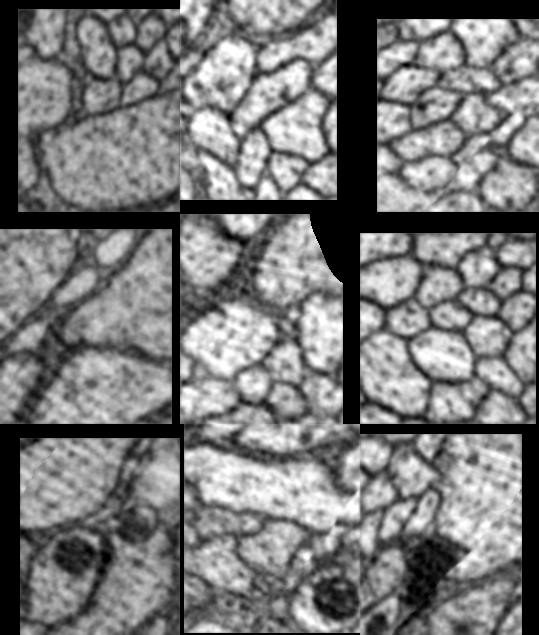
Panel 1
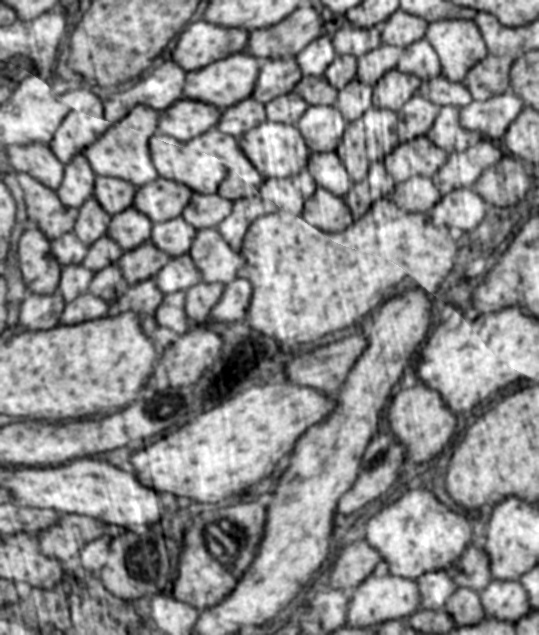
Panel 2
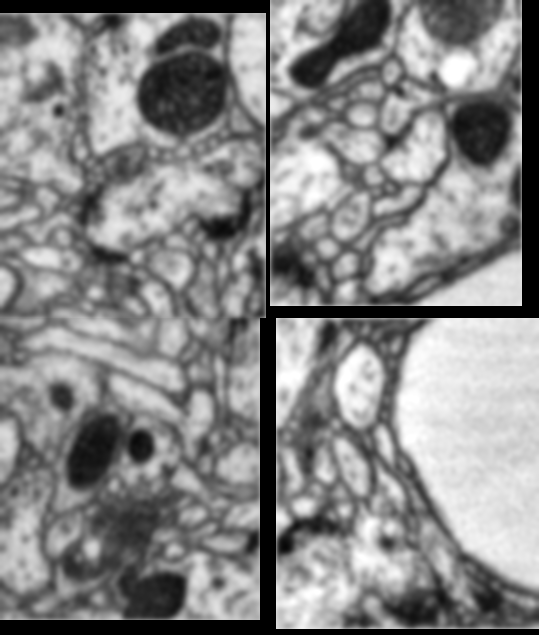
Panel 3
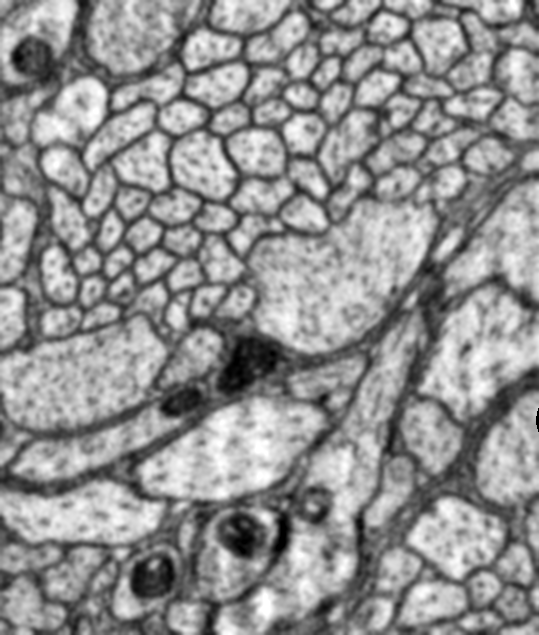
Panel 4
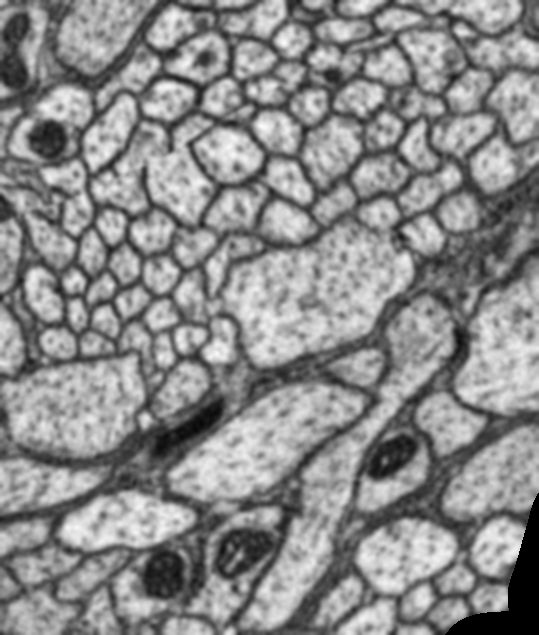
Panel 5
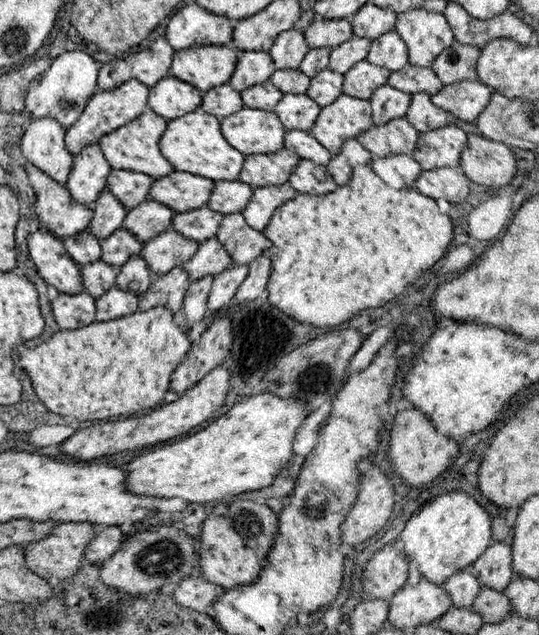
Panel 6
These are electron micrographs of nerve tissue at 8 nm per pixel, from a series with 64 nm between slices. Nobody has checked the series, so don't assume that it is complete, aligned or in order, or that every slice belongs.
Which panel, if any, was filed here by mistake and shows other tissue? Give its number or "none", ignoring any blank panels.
3

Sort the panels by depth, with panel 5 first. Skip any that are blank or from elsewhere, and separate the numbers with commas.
5, 2, 4, 1, 6

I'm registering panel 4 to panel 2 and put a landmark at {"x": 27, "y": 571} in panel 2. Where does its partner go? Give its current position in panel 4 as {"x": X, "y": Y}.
{"x": 38, "y": 617}

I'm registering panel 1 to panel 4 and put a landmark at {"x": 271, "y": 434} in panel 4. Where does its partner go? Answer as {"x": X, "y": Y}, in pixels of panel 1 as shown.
{"x": 98, "y": 457}

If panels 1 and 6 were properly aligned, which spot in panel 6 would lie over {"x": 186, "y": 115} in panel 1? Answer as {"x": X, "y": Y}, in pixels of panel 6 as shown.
{"x": 19, "y": 133}

